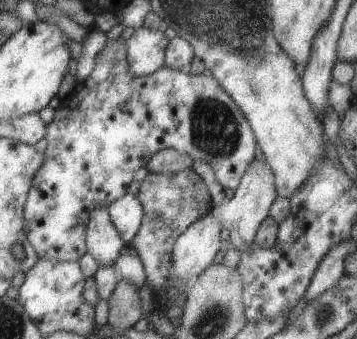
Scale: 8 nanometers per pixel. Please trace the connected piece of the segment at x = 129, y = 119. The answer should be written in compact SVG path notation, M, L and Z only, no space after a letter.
M122 38L106 41L105 46L98 52L94 60L94 69L90 75L80 84L77 83L76 89L54 110L54 118L45 126L46 150L43 152L43 160L38 168L37 174L32 178L30 189L27 193L23 207L24 232L26 239L37 259L46 261L78 261L86 251L85 233L89 220L89 212L93 207L108 207L112 202L121 198L128 192L128 185L133 181L135 172L146 165L146 162L163 149L176 150L181 154L186 154L192 161L199 160L208 164L218 184L223 190L230 189L232 192L238 187L240 178L245 174L249 165L253 162L254 151L257 143L252 130L234 103L234 100L218 85L218 82L207 72L198 76L192 76L186 70L161 69L148 75L134 75L129 70L126 63L126 44Z

